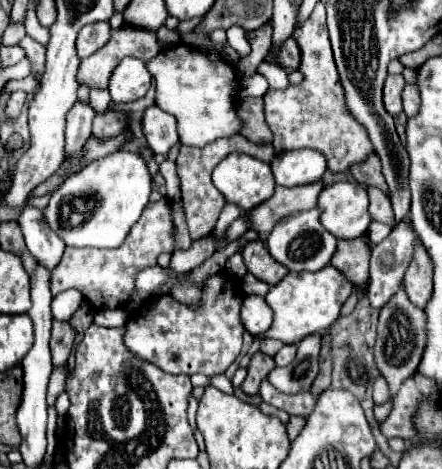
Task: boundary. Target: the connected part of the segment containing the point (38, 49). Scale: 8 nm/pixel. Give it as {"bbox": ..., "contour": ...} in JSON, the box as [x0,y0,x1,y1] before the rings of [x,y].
{"bbox":[20,36,46,78],"contour":[[[30,36],[22,38],[20,42],[26,50],[26,56],[32,60],[32,74],[38,74],[38,78],[42,76],[42,68],[44,68],[44,54],[46,54],[46,48],[42,44],[38,44],[36,40],[32,40]]]}

